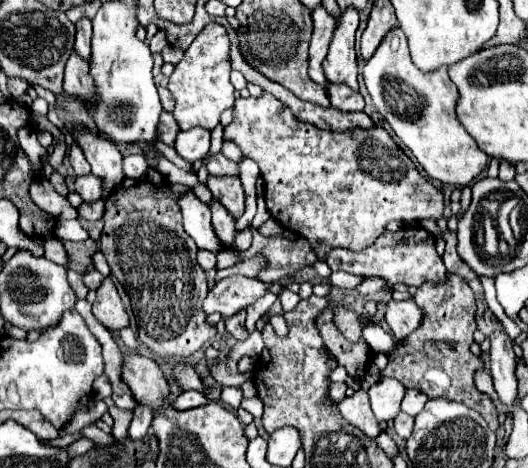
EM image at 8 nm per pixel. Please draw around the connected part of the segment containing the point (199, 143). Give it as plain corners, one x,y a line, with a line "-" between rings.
191,128
187,132
179,132
177,140
175,140
175,150
177,154
187,160
191,166
195,166
197,162
203,162
203,158
209,152
209,140
211,140
211,132
203,130
203,128

